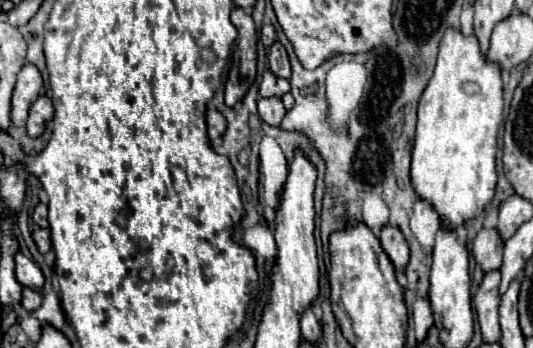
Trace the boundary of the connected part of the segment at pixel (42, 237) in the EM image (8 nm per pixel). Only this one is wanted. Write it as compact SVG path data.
M36 229L36 231L32 233L32 237L34 237L40 253L48 253L48 251L50 251L52 245L50 245L50 231L48 231L48 229Z

